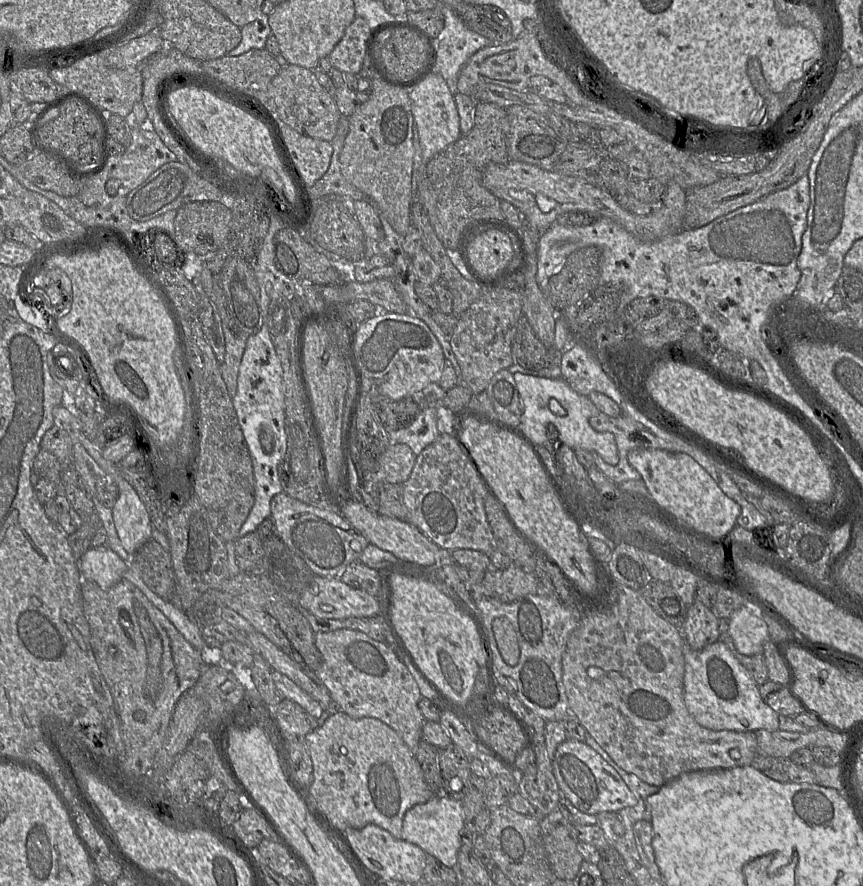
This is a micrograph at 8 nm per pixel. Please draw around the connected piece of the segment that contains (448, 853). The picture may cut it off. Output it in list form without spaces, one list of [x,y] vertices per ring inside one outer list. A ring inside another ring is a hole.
[[[435,794],[427,802],[414,805],[405,812],[402,822],[402,839],[419,846],[425,853],[434,856],[440,866],[456,867],[463,829],[462,801],[446,795]]]

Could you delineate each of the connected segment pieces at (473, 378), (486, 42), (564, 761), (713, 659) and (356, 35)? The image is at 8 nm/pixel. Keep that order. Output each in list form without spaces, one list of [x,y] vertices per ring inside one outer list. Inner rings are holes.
[[[501,200],[505,221],[520,231],[527,251],[527,268],[523,291],[512,291],[505,287],[483,288],[480,297],[469,309],[458,317],[451,337],[451,347],[463,376],[463,384],[473,394],[488,387],[492,377],[502,369],[509,369],[513,363],[512,344],[516,325],[522,314],[526,317],[537,337],[547,346],[554,346],[557,311],[545,297],[537,283],[539,241],[526,216],[513,204]]]
[[[438,3],[434,8],[439,8],[444,17],[444,28],[437,36],[433,38],[436,45],[436,65],[435,72],[438,72],[449,84],[454,83],[466,62],[477,51],[493,46],[493,43],[488,38],[474,32],[468,28],[461,18],[445,3]]]
[[[566,739],[555,752],[552,771],[563,800],[568,800],[583,813],[619,812],[637,804],[637,799],[620,775],[585,742]]]
[[[684,639],[684,702],[702,727],[722,731],[779,730],[779,715],[762,700],[759,686],[722,641],[694,650]]]
[[[356,16],[329,54],[333,67],[345,73],[358,74],[366,56],[365,41],[370,30],[367,21]]]

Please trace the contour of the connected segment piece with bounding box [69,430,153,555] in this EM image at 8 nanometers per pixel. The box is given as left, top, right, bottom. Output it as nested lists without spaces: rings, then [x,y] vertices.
[[[82,430],[69,431],[75,442],[80,442],[98,465],[106,473],[110,481],[113,481],[118,488],[118,498],[112,509],[113,522],[121,541],[122,546],[130,555],[134,555],[147,541],[151,539],[153,525],[146,506],[139,498],[135,489],[124,479],[119,465],[105,459],[102,455],[101,444],[92,441]]]

